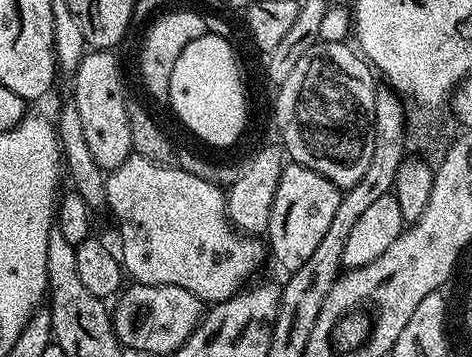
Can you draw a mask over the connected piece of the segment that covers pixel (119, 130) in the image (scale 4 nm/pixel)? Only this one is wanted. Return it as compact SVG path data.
M112 50L85 53L82 64L78 64L74 75L74 104L78 108L78 116L82 116L86 144L90 144L91 155L106 172L117 170L129 154L133 153L131 124L127 114L129 99L124 98L124 78L120 75L120 66L114 55Z

